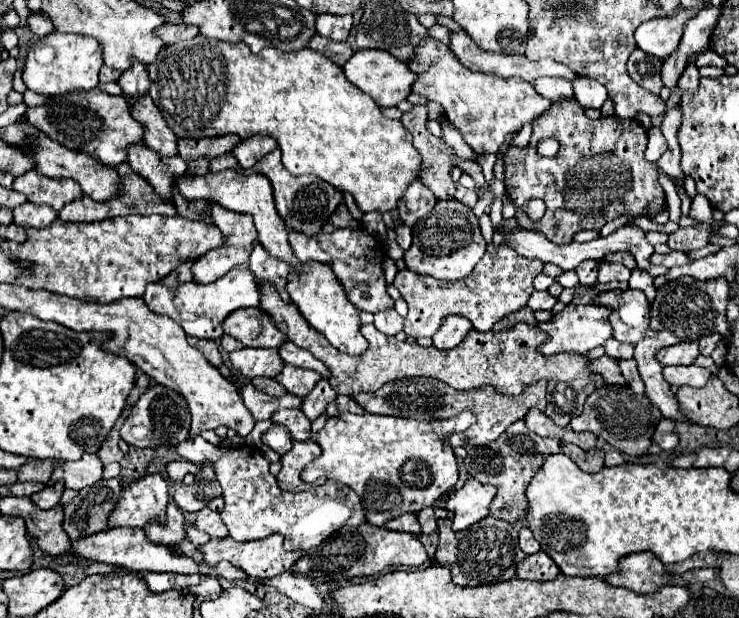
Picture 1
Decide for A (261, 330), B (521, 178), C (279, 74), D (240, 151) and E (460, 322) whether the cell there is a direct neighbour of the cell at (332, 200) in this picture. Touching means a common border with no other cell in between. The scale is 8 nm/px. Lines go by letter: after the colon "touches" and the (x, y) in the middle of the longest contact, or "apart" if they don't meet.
A: apart
B: apart
C: touches (306, 174)
D: touches (255, 164)
E: apart

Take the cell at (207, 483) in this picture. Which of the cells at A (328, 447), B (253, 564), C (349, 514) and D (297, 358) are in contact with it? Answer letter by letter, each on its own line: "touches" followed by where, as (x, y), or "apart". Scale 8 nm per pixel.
A: apart
B: apart
C: touches (215, 477)
D: apart

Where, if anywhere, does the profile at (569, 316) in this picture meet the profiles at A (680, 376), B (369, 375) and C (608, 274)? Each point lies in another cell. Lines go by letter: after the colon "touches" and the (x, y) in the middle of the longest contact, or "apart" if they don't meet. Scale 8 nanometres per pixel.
A: apart
B: touches (553, 353)
C: apart

